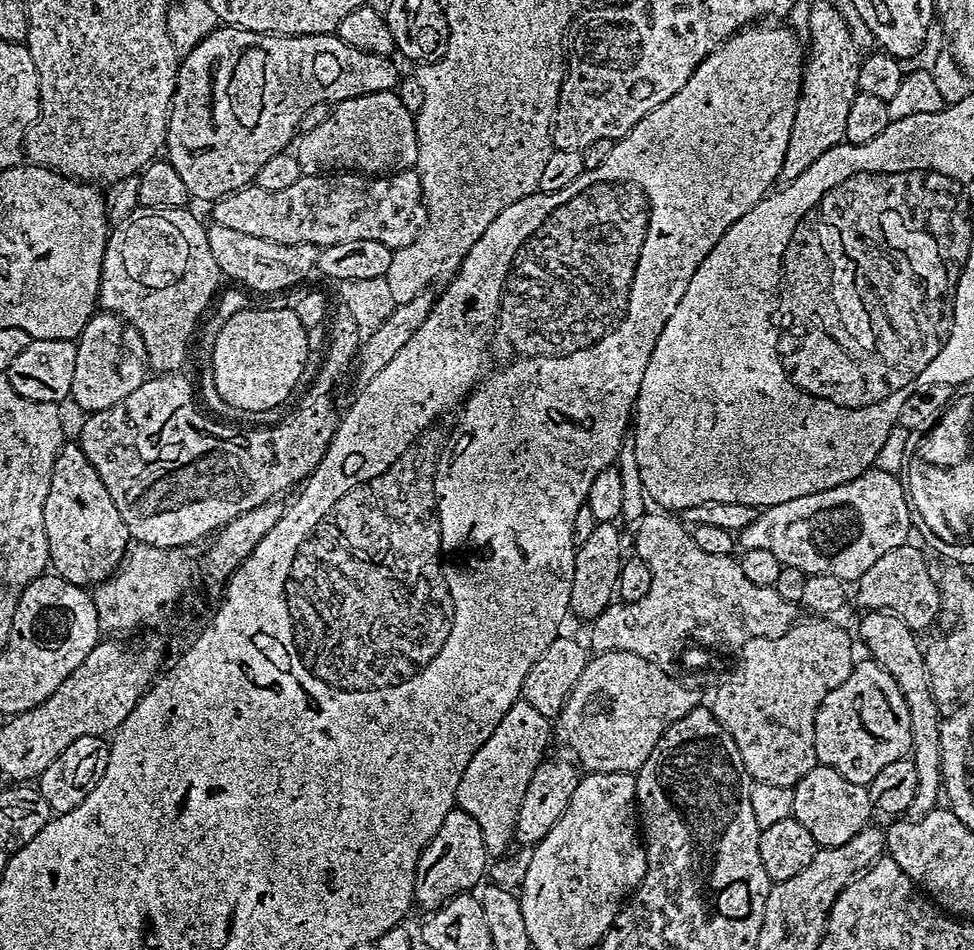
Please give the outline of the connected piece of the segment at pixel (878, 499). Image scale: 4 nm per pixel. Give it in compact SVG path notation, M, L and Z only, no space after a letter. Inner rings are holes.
M872 466L869 472L864 472L861 476L856 476L853 480L844 480L841 484L832 484L829 488L820 488L817 492L813 490L805 491L803 494L797 494L790 500L783 500L780 504L774 504L765 507L758 516L758 529L765 536L767 547L771 548L775 556L779 556L781 561L787 562L791 567L799 570L804 574L811 574L813 572L829 572L832 576L837 576L838 579L845 582L859 581L860 576L866 574L866 570L878 561L884 552L893 547L895 536L899 534L904 528L904 523L908 520L908 512L910 516L910 501L906 495L905 485L902 483L899 475L891 472L884 472L878 466Z

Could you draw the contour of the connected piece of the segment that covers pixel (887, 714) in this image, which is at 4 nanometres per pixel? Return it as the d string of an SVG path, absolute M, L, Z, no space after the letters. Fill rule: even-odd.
M875 659L864 660L855 665L852 673L820 704L814 718L814 750L816 759L823 767L832 768L842 778L855 784L871 785L874 777L890 762L898 762L909 755L908 747L912 744L912 716L913 709L908 707L907 698L904 697L895 678Z

